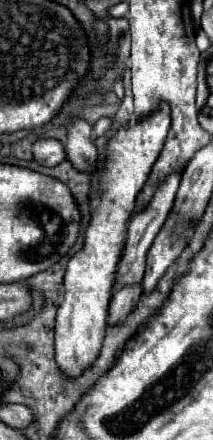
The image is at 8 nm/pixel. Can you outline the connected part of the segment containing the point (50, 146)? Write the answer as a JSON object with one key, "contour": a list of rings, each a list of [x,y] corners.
{"contour":[[[37,139],[31,147],[33,159],[43,167],[55,167],[65,159],[65,149],[57,139]]]}

